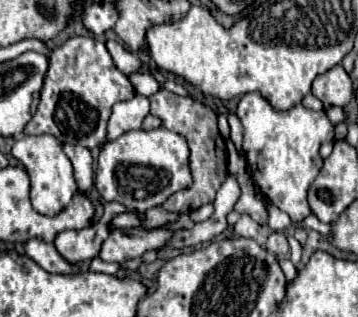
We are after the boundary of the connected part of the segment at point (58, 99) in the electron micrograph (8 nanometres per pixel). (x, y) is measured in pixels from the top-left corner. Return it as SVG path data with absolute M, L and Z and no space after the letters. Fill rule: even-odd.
M88 36L68 38L48 54L48 62L38 110L24 132L52 134L64 144L78 144L88 150L104 144L112 106L120 100L130 100L136 94L128 76L116 68L106 44Z

